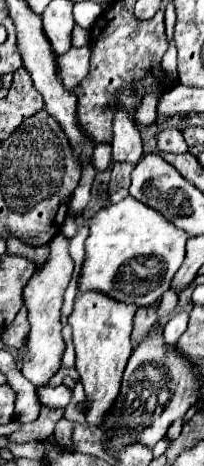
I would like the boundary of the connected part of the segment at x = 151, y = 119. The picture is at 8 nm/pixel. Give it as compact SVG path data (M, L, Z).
M147 94L144 96L135 115L135 119L140 126L150 126L156 121L157 103L158 98L155 95Z

